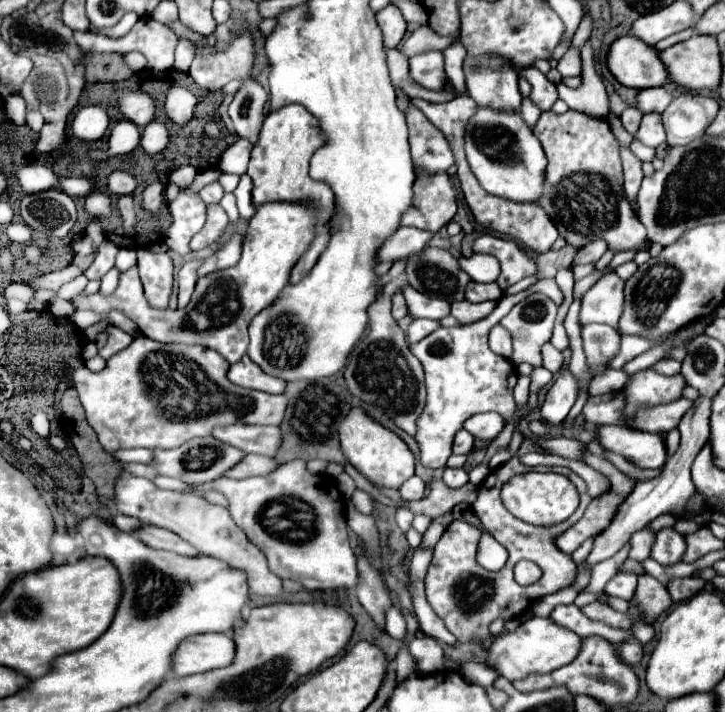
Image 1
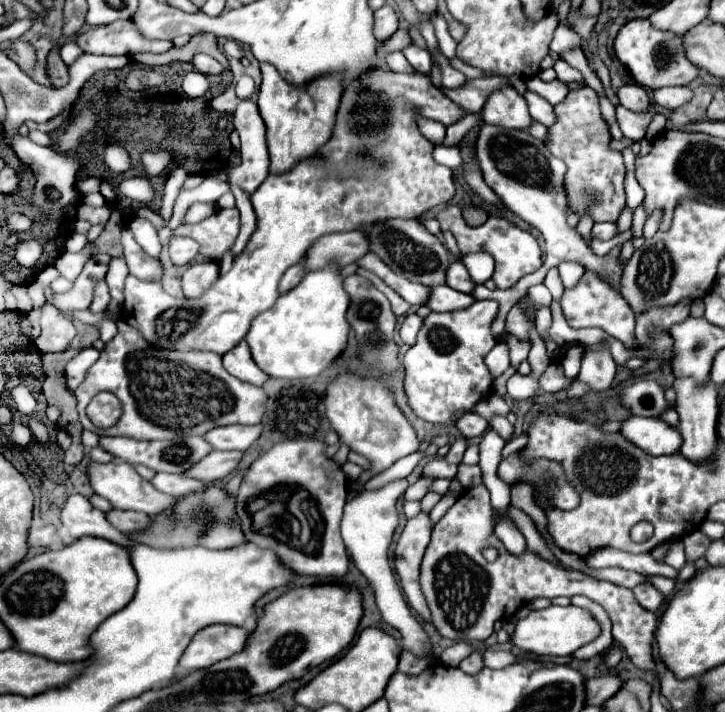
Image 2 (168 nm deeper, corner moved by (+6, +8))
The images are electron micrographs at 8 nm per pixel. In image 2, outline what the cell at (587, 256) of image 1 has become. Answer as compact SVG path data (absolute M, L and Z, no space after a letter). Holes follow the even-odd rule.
M594 223L594 235L598 235L600 239L612 239L618 233L618 225L616 223Z

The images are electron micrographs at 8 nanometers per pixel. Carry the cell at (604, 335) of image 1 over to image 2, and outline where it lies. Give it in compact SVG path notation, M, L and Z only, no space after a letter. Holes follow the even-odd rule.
M608 345L600 351L586 351L582 357L582 367L576 377L576 381L582 381L588 385L592 393L608 391L612 385L612 379L616 375L616 363L610 355Z

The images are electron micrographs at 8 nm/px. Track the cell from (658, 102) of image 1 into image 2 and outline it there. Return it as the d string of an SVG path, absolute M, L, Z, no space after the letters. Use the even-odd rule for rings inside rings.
M662 87L654 91L654 103L668 109L678 109L680 105L686 105L692 97L694 91L690 87Z

